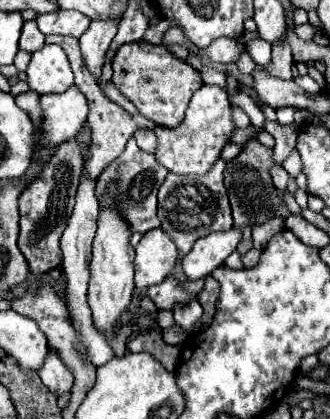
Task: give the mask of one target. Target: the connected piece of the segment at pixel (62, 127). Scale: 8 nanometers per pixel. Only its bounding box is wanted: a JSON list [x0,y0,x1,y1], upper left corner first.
[38,85,88,149]

